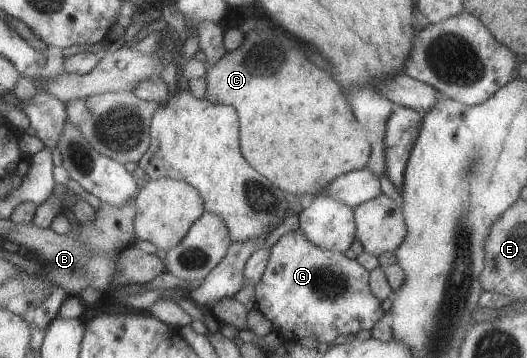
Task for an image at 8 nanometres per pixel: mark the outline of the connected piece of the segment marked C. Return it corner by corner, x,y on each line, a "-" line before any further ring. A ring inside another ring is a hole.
245,31
243,43
232,52
226,52
214,64
206,64
204,98
210,104
231,106
239,120
239,146
243,158
251,164
259,175
279,186
283,193
295,197
320,194
337,176
366,167
371,148
367,142
366,131
351,112
347,95
343,90
359,90
349,82
341,80
337,72
328,68
319,68
313,64
305,50
297,46
283,31

